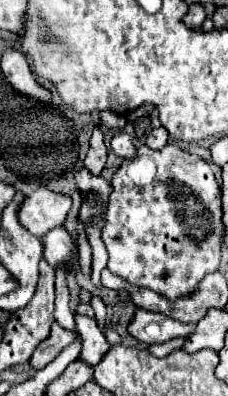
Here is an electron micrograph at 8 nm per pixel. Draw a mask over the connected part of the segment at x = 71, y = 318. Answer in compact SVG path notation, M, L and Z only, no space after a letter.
M57 266L57 280L55 280L55 322L59 326L77 332L75 328L75 314L69 308L69 288L67 288L67 270L65 266Z

